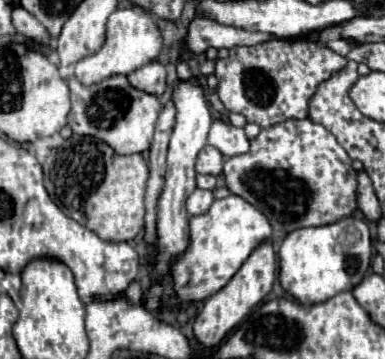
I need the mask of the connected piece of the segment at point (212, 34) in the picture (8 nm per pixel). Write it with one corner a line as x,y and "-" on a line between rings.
195,16
191,22
185,42
193,54
203,54
209,46
215,48
233,48
233,46
257,46
261,42
269,42
277,36
267,32
247,32
233,26
223,26
211,18

